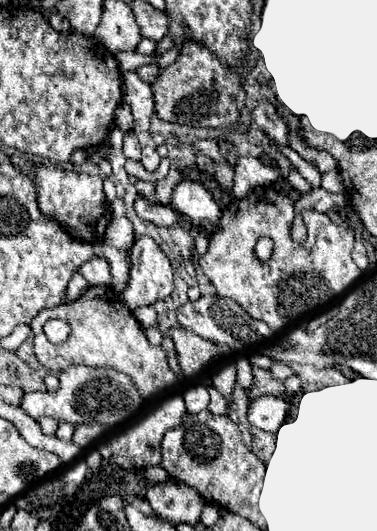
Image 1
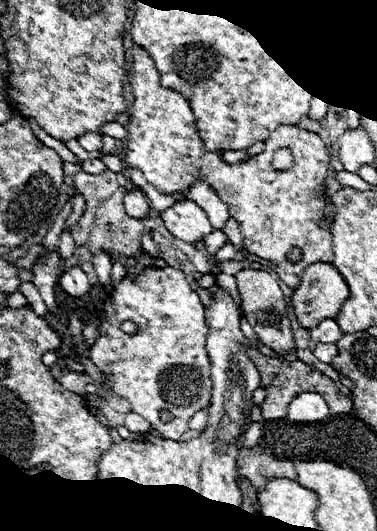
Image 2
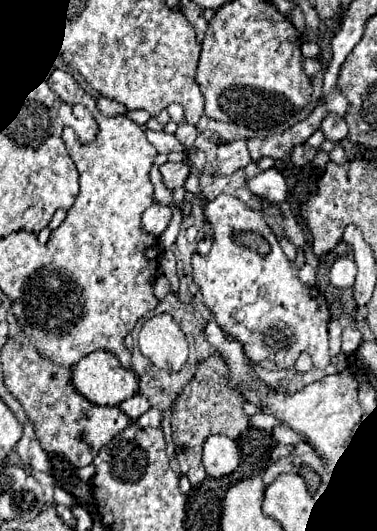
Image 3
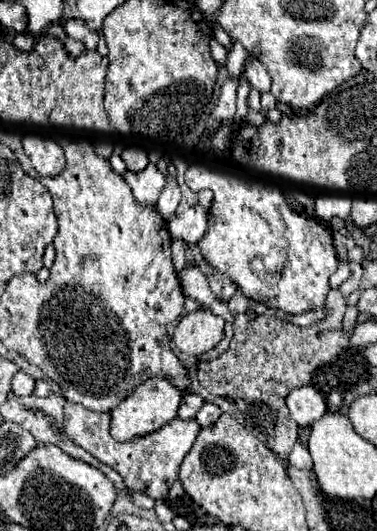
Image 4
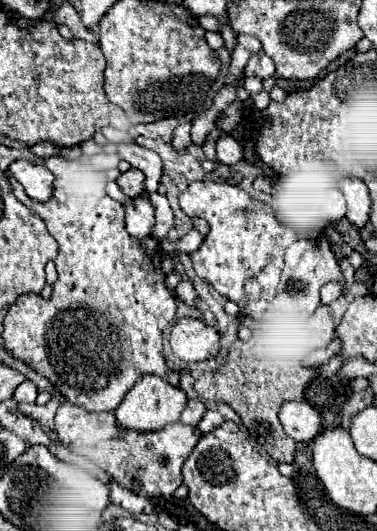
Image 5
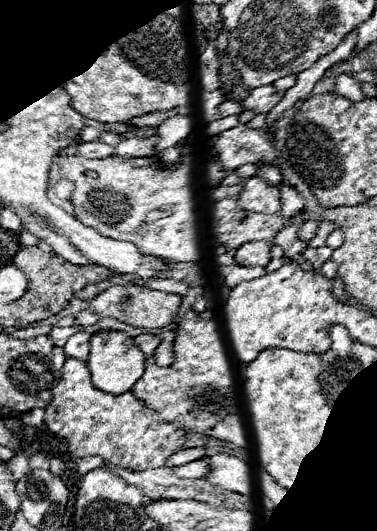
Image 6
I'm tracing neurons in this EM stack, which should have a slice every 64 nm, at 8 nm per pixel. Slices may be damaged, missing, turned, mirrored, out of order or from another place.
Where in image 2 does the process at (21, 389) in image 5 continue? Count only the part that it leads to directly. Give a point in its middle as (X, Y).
(370, 175)

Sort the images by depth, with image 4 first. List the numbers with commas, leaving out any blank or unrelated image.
4, 5, 3, 6, 2, 1

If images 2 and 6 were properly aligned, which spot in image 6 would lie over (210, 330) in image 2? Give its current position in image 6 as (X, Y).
(146, 255)

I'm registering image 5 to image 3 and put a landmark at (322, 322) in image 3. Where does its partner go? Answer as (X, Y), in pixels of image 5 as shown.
(330, 254)

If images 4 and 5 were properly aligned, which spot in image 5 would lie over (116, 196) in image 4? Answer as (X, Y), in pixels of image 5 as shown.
(110, 216)

